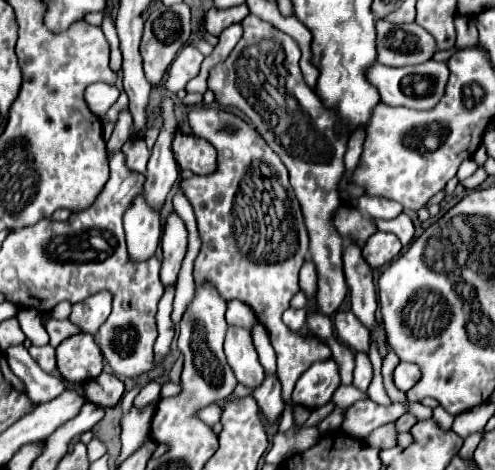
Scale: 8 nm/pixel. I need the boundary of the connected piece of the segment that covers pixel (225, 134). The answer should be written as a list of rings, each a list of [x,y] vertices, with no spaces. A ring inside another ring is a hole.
[[[199,104],[189,112],[189,126],[193,136],[209,140],[217,150],[215,174],[194,175],[179,182],[183,194],[195,210],[201,234],[201,252],[193,270],[195,282],[199,284],[209,280],[225,300],[237,298],[253,308],[257,320],[267,328],[277,354],[277,376],[283,386],[283,398],[291,402],[291,392],[299,376],[313,362],[327,360],[331,350],[321,340],[301,332],[291,332],[281,322],[283,310],[289,308],[289,300],[299,292],[299,268],[303,266],[309,248],[303,214],[295,194],[291,192],[287,168],[279,162],[277,154],[267,146],[261,134],[231,112]],[[253,160],[263,160],[265,164],[255,162],[255,166],[271,166],[271,170],[265,172],[263,168],[251,168],[251,172],[247,172]],[[241,180],[243,184],[239,184]]]

